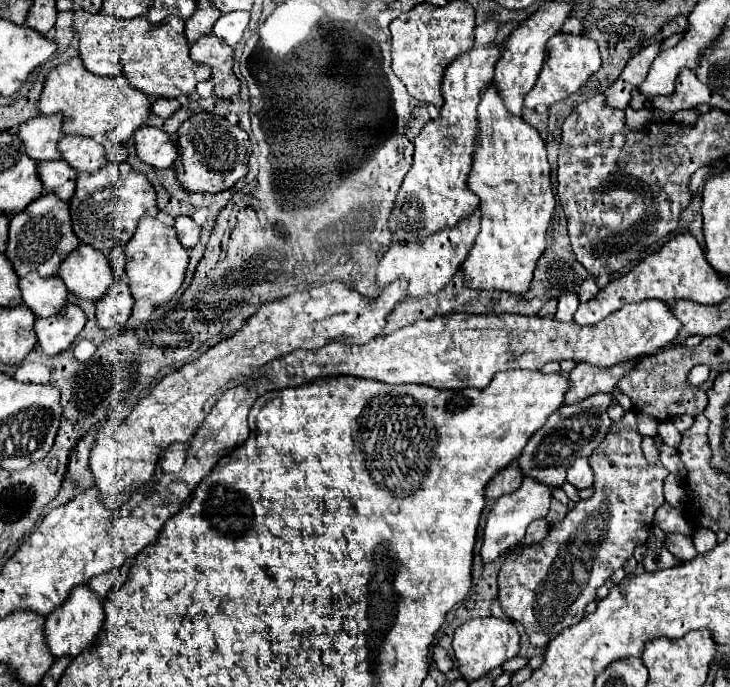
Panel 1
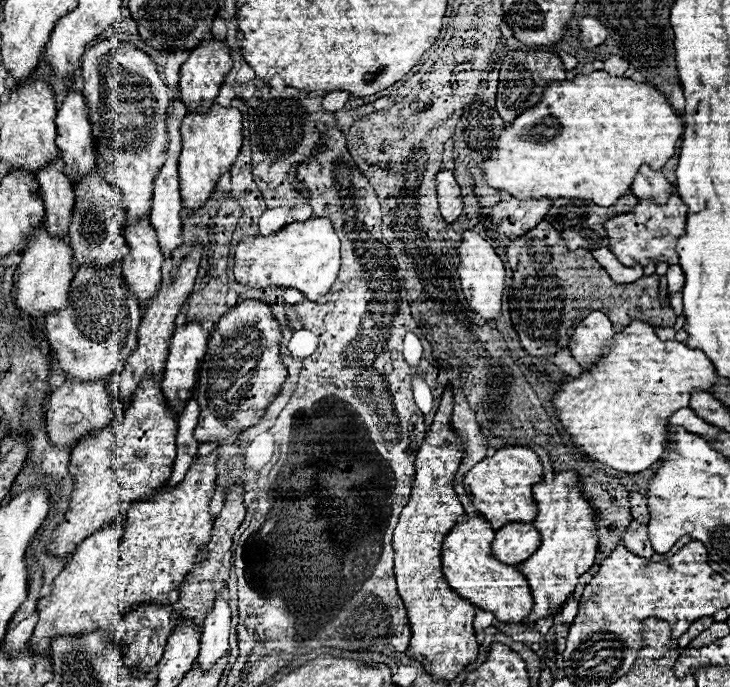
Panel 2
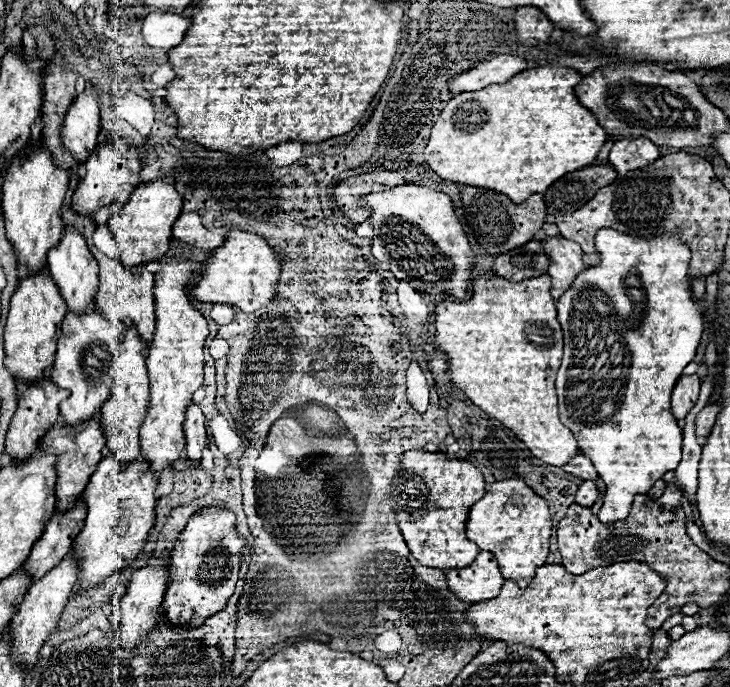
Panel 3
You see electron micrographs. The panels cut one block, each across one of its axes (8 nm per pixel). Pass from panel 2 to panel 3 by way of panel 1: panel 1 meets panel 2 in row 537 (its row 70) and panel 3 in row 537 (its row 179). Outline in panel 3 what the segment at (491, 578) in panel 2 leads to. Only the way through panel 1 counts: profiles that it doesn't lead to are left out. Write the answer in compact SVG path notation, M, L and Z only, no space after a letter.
M408 450L400 470L392 480L390 504L396 512L398 526L410 546L412 556L438 570L466 568L478 556L480 548L464 536L468 508L484 496L486 484L482 472L468 460L450 460L442 452Z

